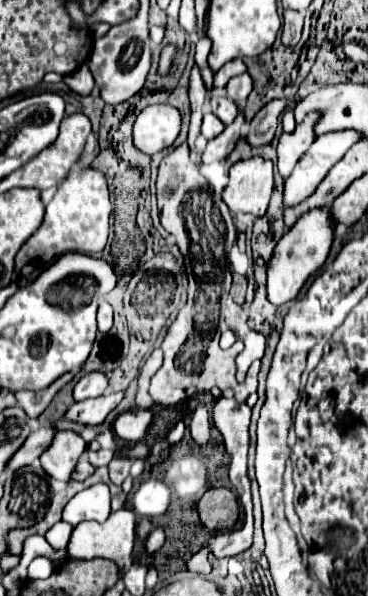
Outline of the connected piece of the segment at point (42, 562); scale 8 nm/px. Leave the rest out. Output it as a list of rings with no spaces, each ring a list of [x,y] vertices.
[[[34,559],[33,563],[28,566],[27,577],[28,579],[47,579],[55,568],[51,561],[47,559]]]

